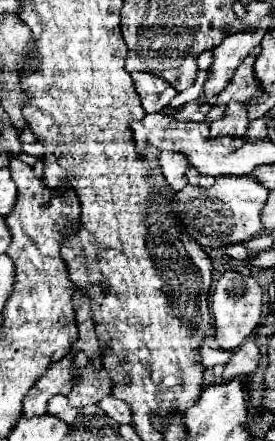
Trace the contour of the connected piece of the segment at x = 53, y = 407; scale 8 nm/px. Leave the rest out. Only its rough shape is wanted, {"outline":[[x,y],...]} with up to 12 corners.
{"outline":[[66,395],[50,397],[46,413],[72,423],[78,411]]}

